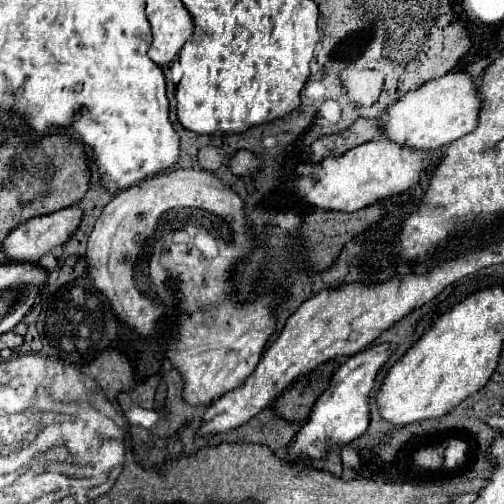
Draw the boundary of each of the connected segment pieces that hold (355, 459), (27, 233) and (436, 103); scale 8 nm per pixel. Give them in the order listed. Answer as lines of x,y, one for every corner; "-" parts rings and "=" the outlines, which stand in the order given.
339,444
339,450
341,450
343,466
349,466
349,468
357,468
359,466
359,456
349,444
=
71,206
71,208
63,208
59,212
53,214
45,214
45,216
35,216
29,222
17,226
3,244
3,250
7,254
7,260
13,262
37,262
41,260
49,250
53,250
55,246
61,246
63,242
69,240
69,236
79,228
83,218
83,210
79,206
=
449,72
445,76
433,78
389,106
387,120
381,120
383,136
397,144
407,144
409,148
443,148
475,130
483,104
477,90
479,84
469,72

